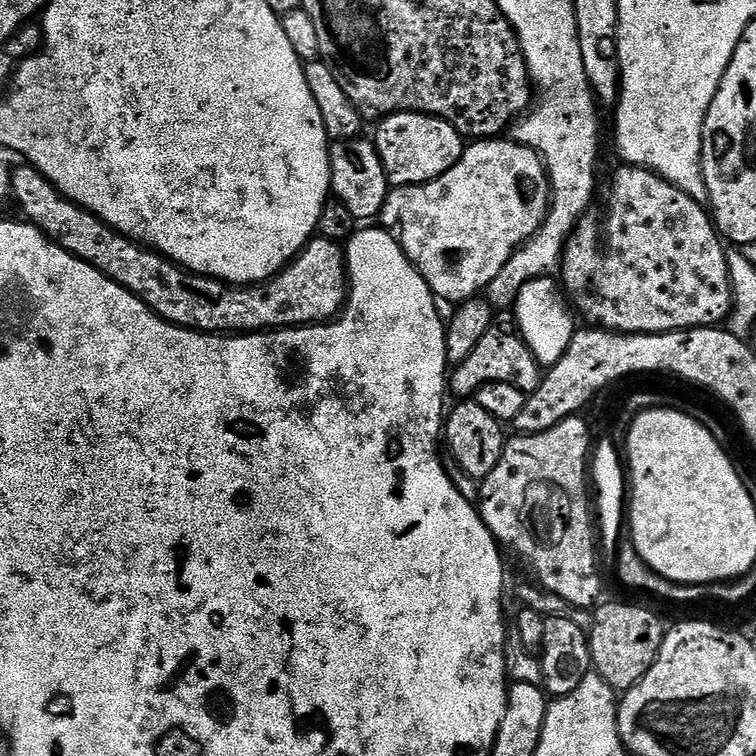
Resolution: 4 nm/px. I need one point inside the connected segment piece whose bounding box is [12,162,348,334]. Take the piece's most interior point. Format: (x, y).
(311, 289)

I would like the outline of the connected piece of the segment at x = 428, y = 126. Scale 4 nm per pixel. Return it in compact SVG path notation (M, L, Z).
M396 112L393 116L384 117L375 128L378 158L382 158L389 185L398 188L437 180L460 161L466 147L465 137L454 130L450 122L424 112Z

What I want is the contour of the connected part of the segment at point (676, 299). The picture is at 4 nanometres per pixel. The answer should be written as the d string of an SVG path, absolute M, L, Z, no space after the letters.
M634 164L620 166L608 184L604 236L592 214L584 215L564 243L558 276L579 319L606 332L682 332L685 328L710 328L727 321L732 309L726 244L709 209L697 197L687 196L663 180L660 173Z

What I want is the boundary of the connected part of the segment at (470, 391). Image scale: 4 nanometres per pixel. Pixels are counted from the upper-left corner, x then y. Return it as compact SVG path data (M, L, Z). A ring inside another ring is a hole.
M508 310L501 311L498 319L490 330L482 337L482 342L474 346L470 356L461 364L455 365L450 372L450 392L456 398L475 397L476 391L484 384L490 382L510 382L516 384L518 390L530 394L538 390L542 379L542 366L536 361L536 356L528 348L517 329L513 313Z

